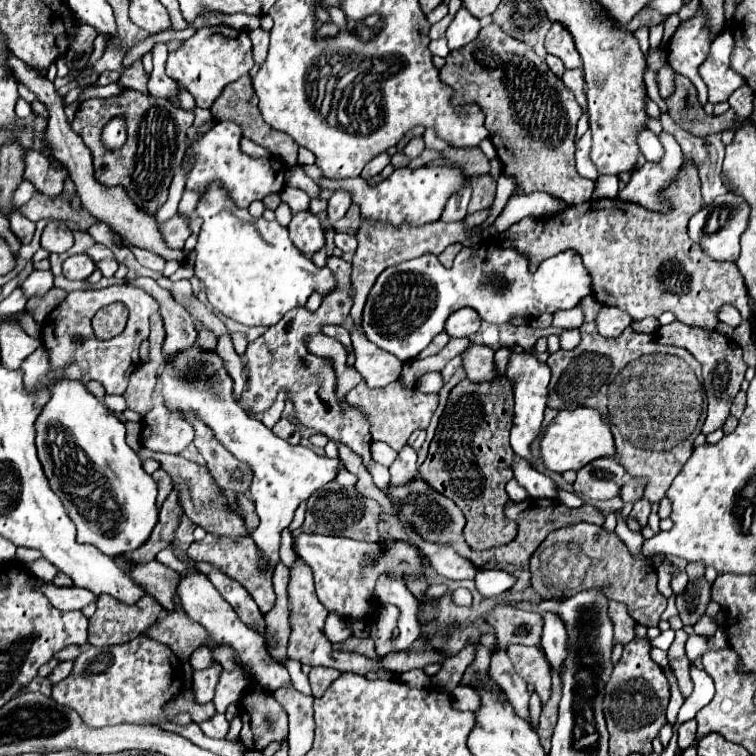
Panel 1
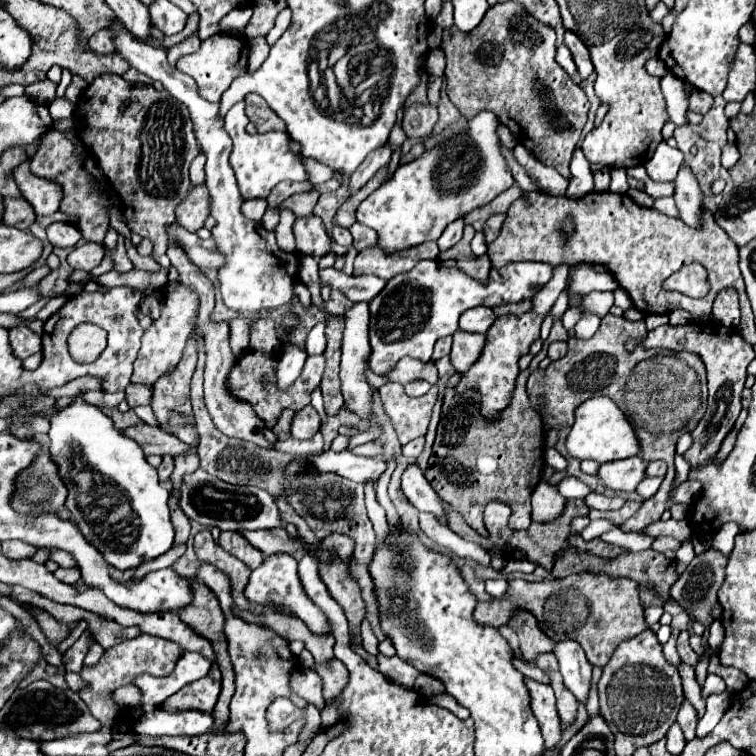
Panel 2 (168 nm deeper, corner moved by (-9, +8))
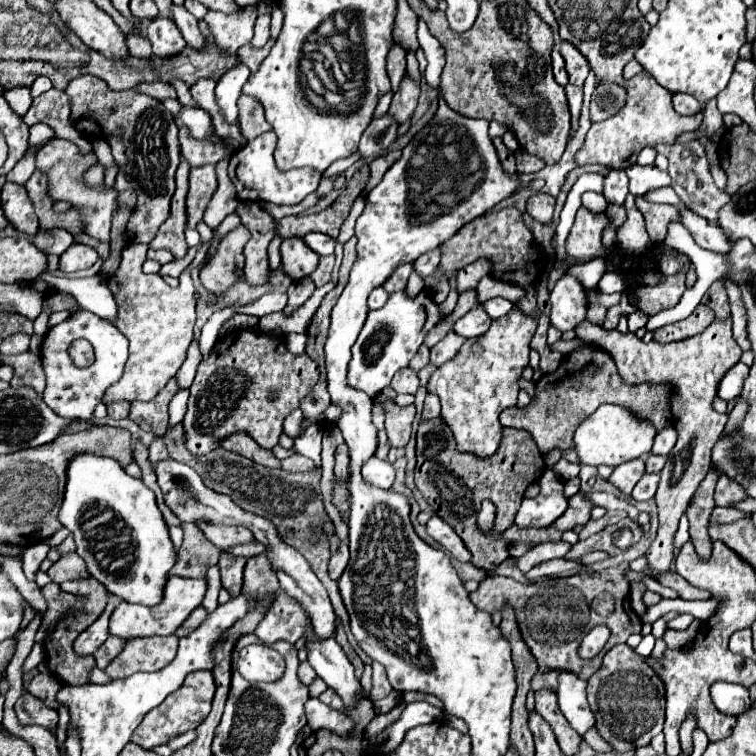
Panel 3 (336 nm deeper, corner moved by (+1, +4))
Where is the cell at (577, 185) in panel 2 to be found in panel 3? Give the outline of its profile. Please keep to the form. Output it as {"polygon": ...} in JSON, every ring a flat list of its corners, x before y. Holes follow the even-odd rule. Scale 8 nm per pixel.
{"polygon":[[513,307,507,315,493,319,485,335,467,339,461,351,431,375,427,389,441,399,441,417,449,423,459,451,481,457,489,457,497,451,503,429,499,415,505,407,517,403,517,379,529,363,529,343,535,331,537,317,525,315,519,307]]}

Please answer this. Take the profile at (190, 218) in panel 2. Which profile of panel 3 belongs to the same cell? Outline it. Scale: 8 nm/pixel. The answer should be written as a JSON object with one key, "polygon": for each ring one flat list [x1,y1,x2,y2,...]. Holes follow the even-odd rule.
{"polygon":[[203,165,190,170,189,193,187,193,187,227,189,229,193,229,203,219,203,213,215,189,217,189,215,165]]}

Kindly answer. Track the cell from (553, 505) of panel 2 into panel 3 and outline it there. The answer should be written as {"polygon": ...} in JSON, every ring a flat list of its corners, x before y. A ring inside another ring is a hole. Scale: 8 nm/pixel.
{"polygon":[[547,469,539,479,541,491,537,497,523,499,521,509,517,511,515,525,525,527,547,527,567,509,567,499,563,495,563,483]]}

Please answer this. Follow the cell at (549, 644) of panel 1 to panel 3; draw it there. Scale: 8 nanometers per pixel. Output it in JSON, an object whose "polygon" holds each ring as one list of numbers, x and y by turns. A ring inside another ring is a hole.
{"polygon":[[559,671,557,681,559,681,559,687,557,687,559,707,561,707,563,715,567,717,567,721,571,723,571,727,579,735,583,735,595,723,593,713,587,703,587,695,585,695,587,683,571,671]]}

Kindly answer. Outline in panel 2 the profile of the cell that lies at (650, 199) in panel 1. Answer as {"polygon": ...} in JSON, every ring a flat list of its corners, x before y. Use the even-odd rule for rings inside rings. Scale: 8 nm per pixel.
{"polygon":[[681,167,673,183,675,183,675,203,681,221,687,223,689,227,701,227,705,203,703,203,703,193,699,189,699,183,689,171,689,167]]}

